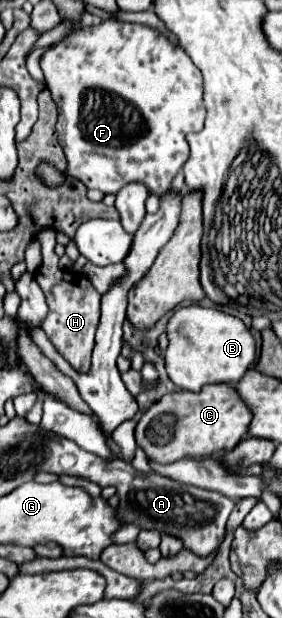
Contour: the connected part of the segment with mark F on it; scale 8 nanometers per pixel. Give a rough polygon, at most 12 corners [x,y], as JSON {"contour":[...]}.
{"contour":[[106,19],[40,57],[66,173],[162,195],[206,115],[154,27]]}

